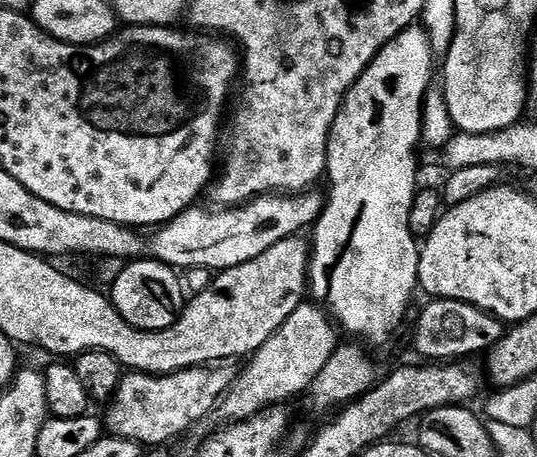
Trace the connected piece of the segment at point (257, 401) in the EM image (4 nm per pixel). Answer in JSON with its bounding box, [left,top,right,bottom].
[218,305,338,423]

